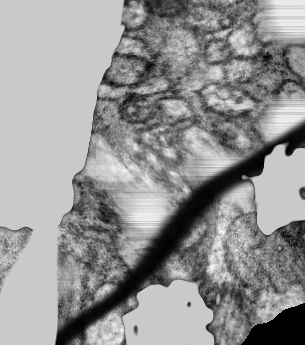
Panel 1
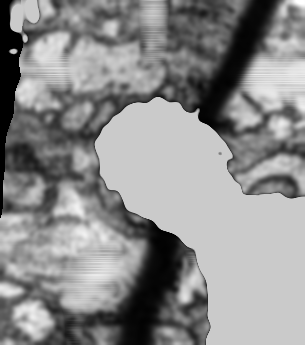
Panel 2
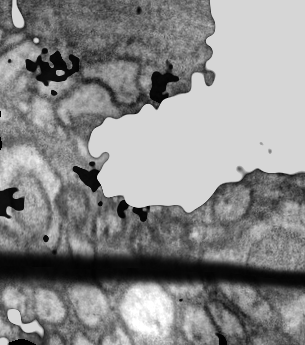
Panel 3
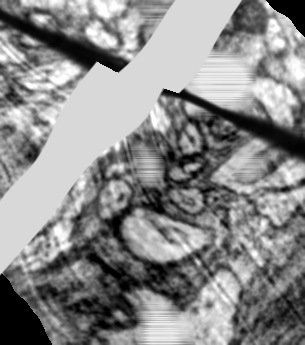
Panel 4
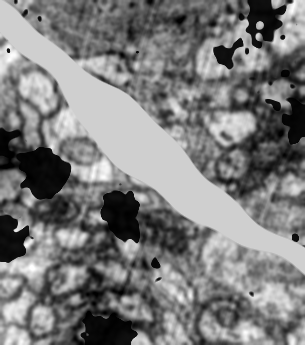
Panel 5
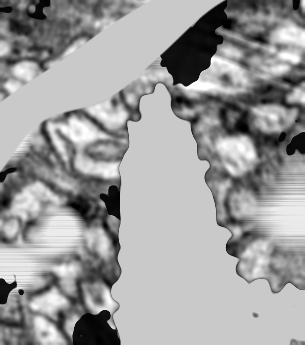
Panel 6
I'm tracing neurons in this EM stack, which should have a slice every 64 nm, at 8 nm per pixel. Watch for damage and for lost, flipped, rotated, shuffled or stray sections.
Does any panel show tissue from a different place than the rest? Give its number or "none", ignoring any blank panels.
none

